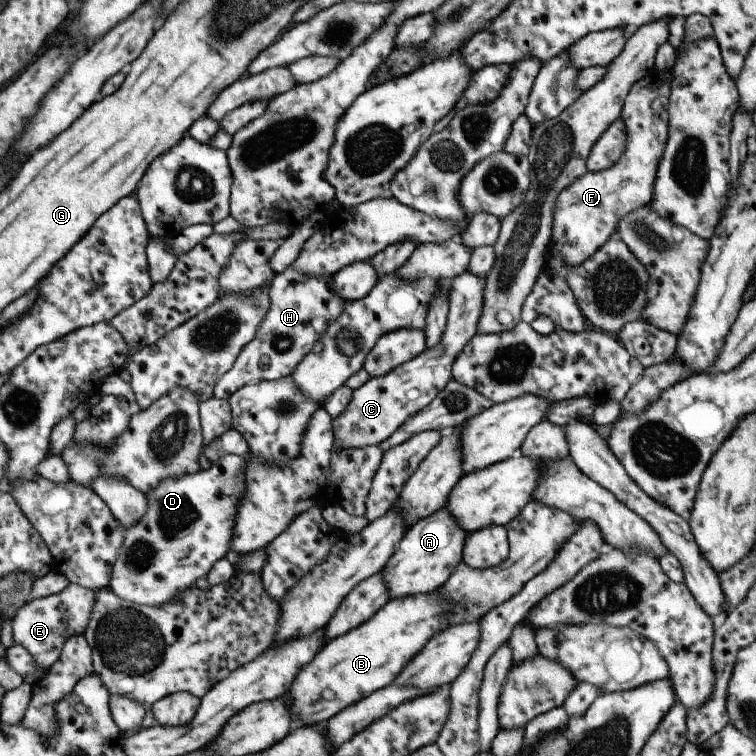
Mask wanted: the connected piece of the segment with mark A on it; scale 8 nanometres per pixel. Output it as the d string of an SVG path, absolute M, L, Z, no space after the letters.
M446 508L435 511L407 528L380 572L388 600L437 591L461 561L466 536Z

